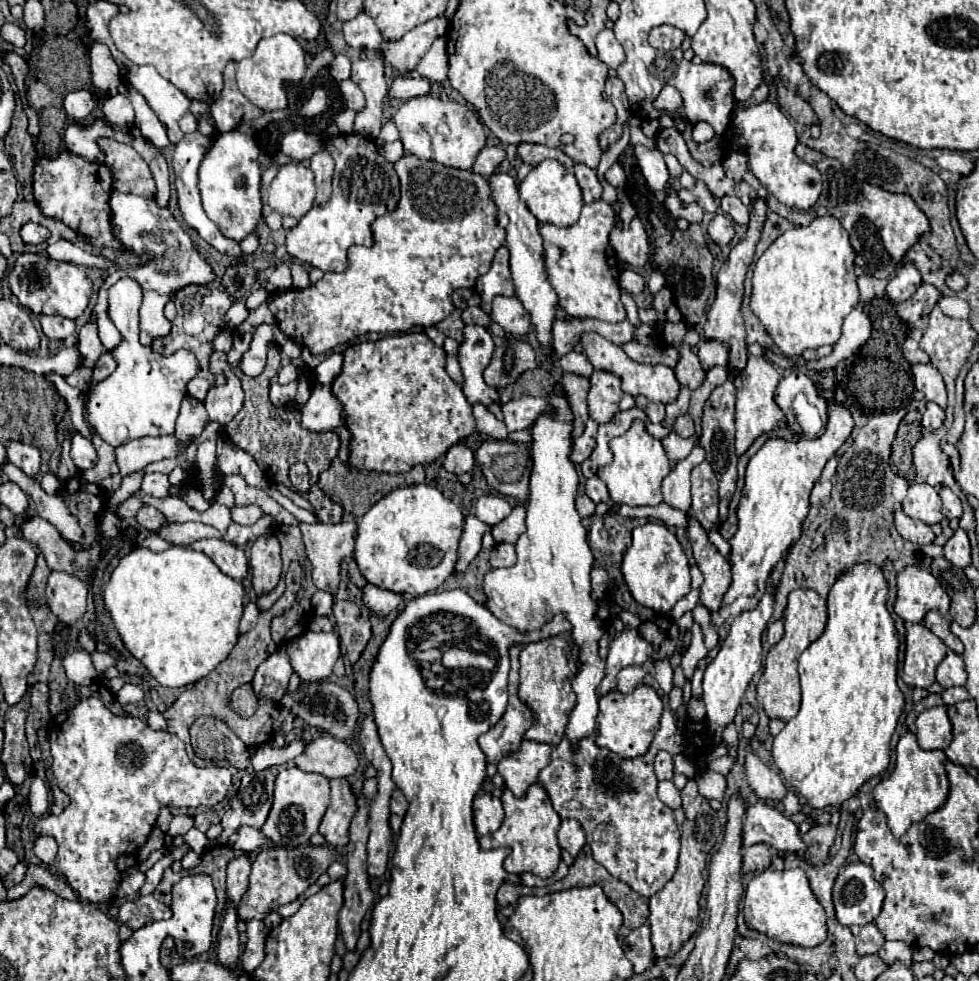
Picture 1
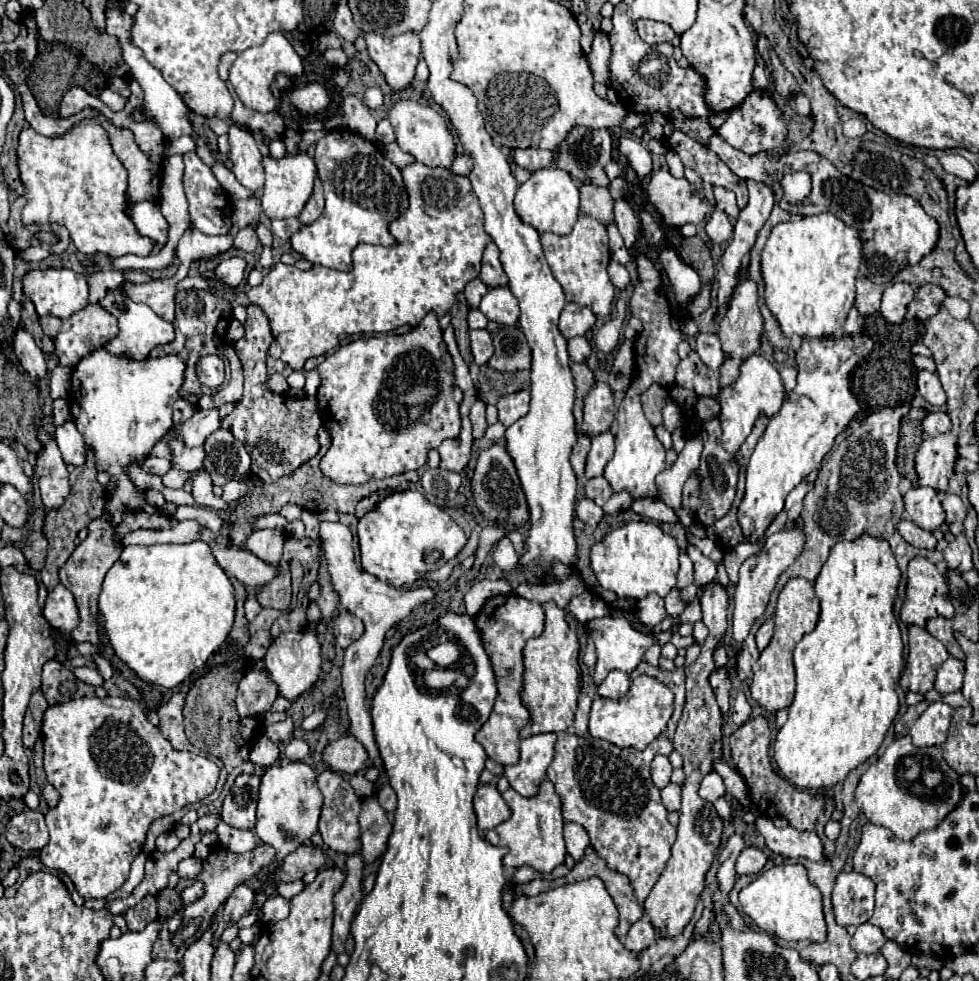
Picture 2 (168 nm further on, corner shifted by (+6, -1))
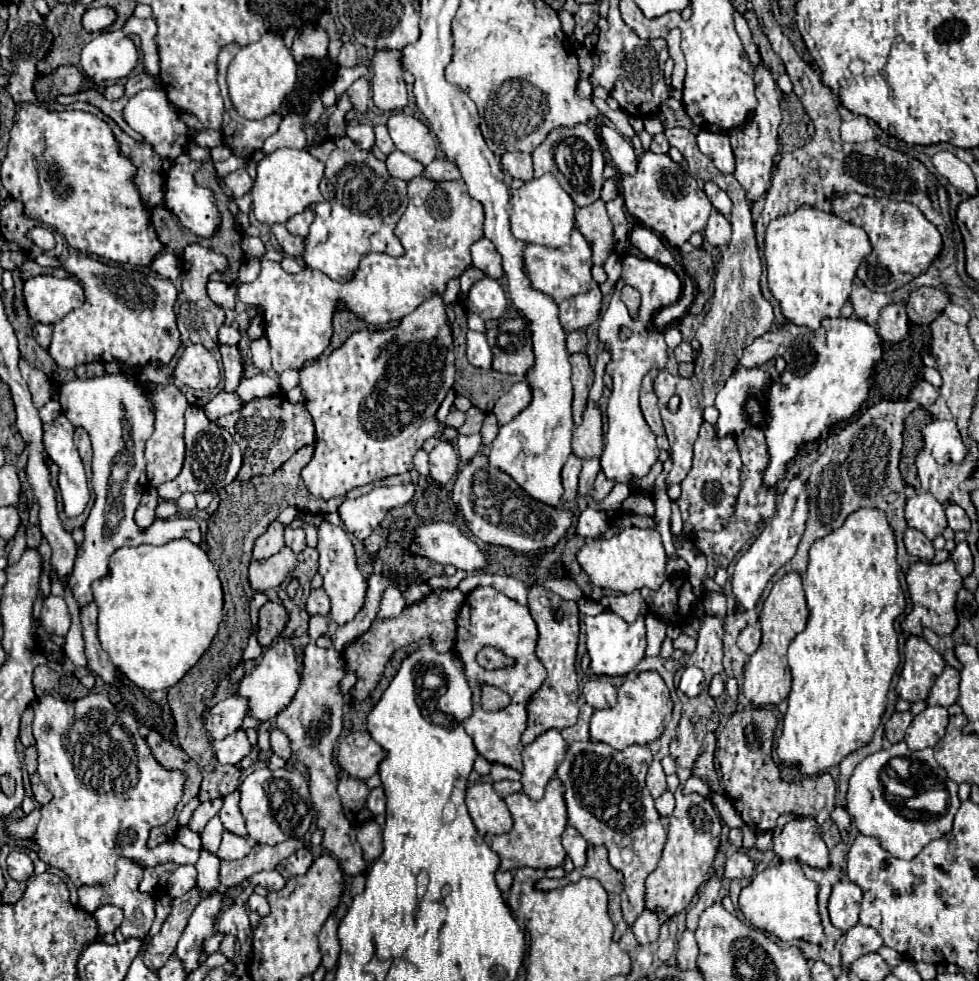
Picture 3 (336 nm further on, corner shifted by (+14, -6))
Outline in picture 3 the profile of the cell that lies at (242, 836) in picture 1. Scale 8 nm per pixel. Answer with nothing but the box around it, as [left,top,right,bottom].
[218,831,252,859]

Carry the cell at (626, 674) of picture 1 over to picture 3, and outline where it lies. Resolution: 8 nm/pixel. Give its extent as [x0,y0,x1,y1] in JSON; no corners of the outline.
[582,679,616,709]

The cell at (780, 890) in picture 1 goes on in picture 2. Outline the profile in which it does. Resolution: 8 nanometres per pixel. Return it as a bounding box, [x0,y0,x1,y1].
[740,864,826,940]

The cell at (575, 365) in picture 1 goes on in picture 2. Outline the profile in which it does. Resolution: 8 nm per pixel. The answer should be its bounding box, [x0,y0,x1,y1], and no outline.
[568,336,592,362]

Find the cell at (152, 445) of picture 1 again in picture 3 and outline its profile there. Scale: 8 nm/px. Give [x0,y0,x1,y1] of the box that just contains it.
[204,391,242,421]

